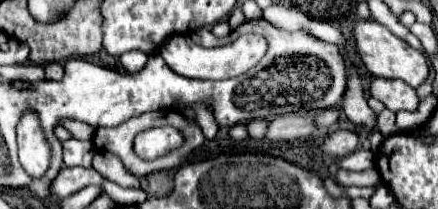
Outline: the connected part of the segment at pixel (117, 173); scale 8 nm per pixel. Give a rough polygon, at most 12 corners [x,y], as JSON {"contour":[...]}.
{"contour":[[96,153],[92,167],[120,187],[140,189],[118,157]]}

